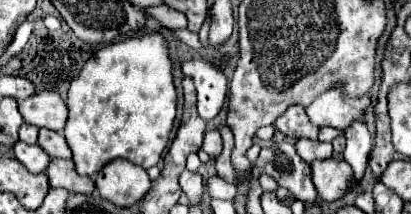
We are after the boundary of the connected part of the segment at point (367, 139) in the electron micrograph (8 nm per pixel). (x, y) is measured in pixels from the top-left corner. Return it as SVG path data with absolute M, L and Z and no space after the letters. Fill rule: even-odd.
M356 121L352 123L348 129L346 129L346 151L342 153L344 161L352 167L354 175L352 175L352 181L350 181L350 187L358 185L364 177L364 171L366 171L366 161L368 161L368 155L370 155L370 149L372 149L372 137L370 137L370 131L366 127L366 123L362 121Z

